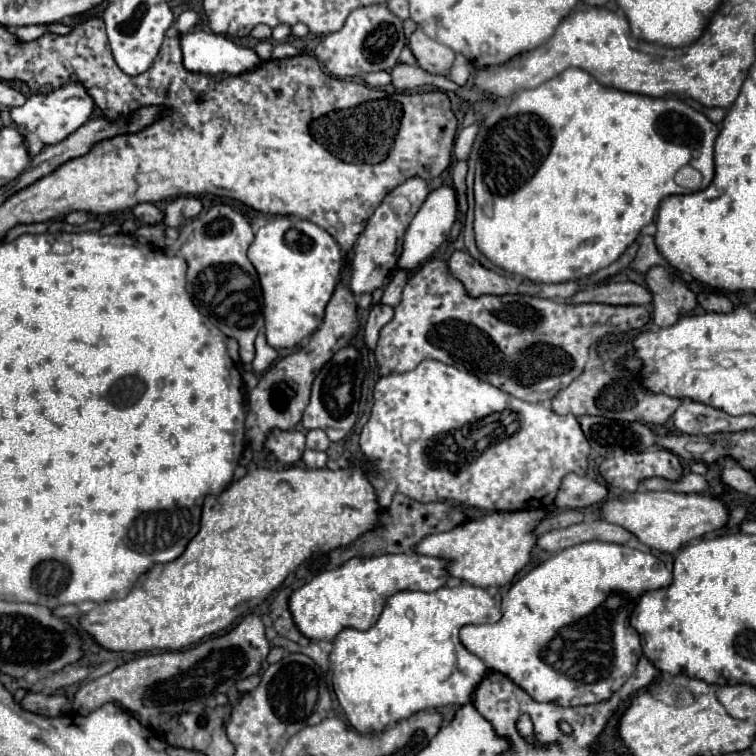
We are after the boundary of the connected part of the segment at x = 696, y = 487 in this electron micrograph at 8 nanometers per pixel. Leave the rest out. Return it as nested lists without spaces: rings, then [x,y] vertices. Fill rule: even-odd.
[[[688,473],[686,477],[682,477],[676,483],[678,493],[704,493],[706,489],[708,489],[706,479],[702,475],[696,475],[696,473]]]

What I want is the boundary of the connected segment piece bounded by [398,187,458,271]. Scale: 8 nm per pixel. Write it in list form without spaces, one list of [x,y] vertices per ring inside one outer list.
[[[440,187],[436,191],[432,191],[428,195],[428,199],[424,201],[424,205],[420,207],[420,211],[416,213],[416,217],[412,219],[406,237],[404,237],[404,247],[402,247],[402,255],[398,259],[398,267],[404,271],[416,271],[424,261],[432,259],[432,255],[436,253],[436,249],[448,239],[450,229],[456,221],[456,195],[450,187]]]

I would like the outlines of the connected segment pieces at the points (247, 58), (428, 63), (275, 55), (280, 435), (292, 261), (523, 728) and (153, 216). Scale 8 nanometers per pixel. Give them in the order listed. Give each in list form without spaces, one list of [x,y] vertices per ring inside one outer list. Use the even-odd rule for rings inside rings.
[[[203,30],[182,35],[182,59],[188,71],[204,75],[240,75],[260,65],[260,59],[252,49],[238,47],[224,35]]]
[[[416,29],[410,35],[408,47],[414,53],[418,65],[432,75],[446,75],[454,63],[454,51],[450,47],[430,39],[420,29]]]
[[[288,43],[278,44],[272,52],[272,59],[284,59],[297,55],[297,49]]]
[[[272,431],[266,439],[266,447],[286,465],[294,465],[302,459],[306,449],[306,435],[300,431]]]
[[[278,215],[270,219],[264,227],[256,231],[252,245],[248,247],[248,259],[256,267],[262,295],[264,295],[264,319],[266,319],[266,339],[270,347],[296,347],[302,339],[310,337],[324,317],[324,307],[328,305],[342,269],[342,251],[330,233],[316,227],[312,221]]]
[[[522,715],[520,719],[518,719],[518,723],[516,723],[516,729],[518,729],[518,733],[528,741],[528,743],[536,743],[536,735],[534,735],[534,725],[532,725],[532,721],[530,721],[530,717],[528,715]]]
[[[140,203],[140,205],[136,205],[134,207],[134,215],[136,215],[136,219],[140,223],[146,223],[146,225],[156,225],[162,219],[162,211],[156,205],[152,205],[152,203]]]

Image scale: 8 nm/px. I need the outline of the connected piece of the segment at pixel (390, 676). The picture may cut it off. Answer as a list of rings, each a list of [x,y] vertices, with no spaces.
[[[464,583],[458,587],[445,585],[432,593],[400,591],[386,601],[378,623],[368,631],[342,629],[330,653],[330,667],[335,695],[350,725],[362,735],[380,733],[384,727],[406,719],[416,711],[442,707],[448,703],[472,703],[472,695],[486,677],[488,667],[466,647],[462,647],[458,641],[458,631],[468,623],[496,623],[500,617],[500,607],[486,589]]]

